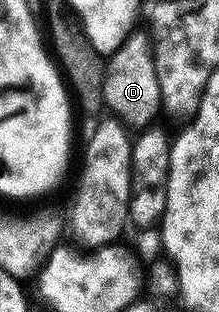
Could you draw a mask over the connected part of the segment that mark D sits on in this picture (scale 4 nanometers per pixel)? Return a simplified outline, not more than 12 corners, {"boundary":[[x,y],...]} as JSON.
{"boundary":[[149,38],[109,56],[102,101],[127,128],[162,111]]}

